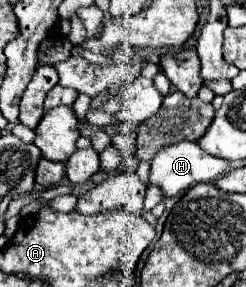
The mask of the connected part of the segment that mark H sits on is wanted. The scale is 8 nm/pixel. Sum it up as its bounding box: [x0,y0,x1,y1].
[150,142,230,196]

